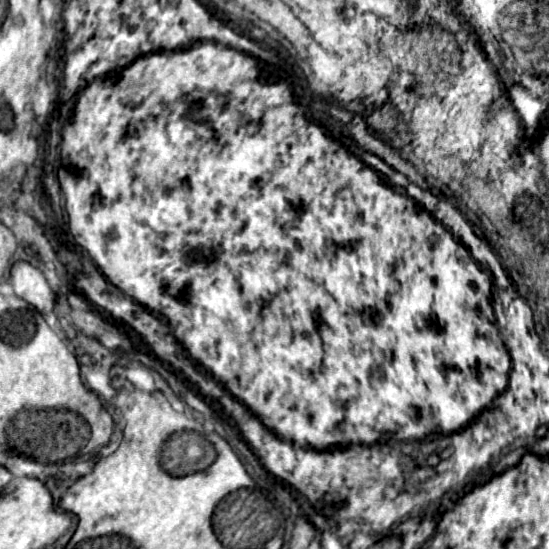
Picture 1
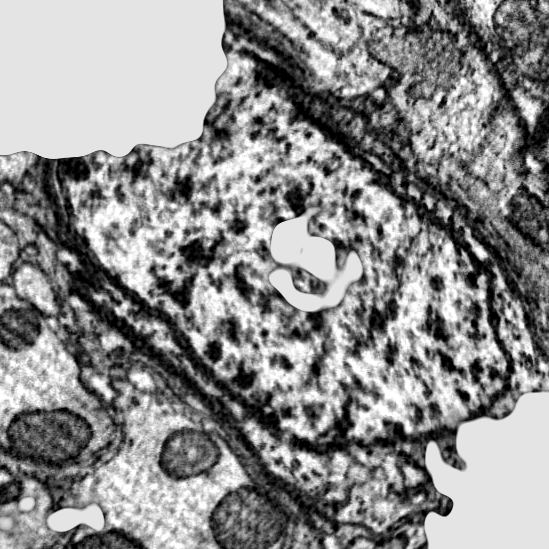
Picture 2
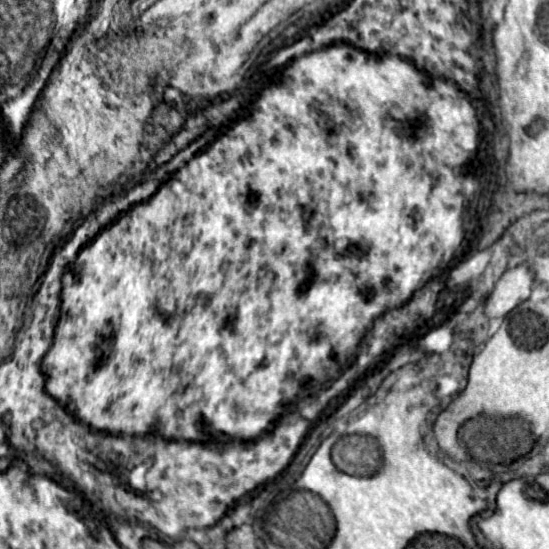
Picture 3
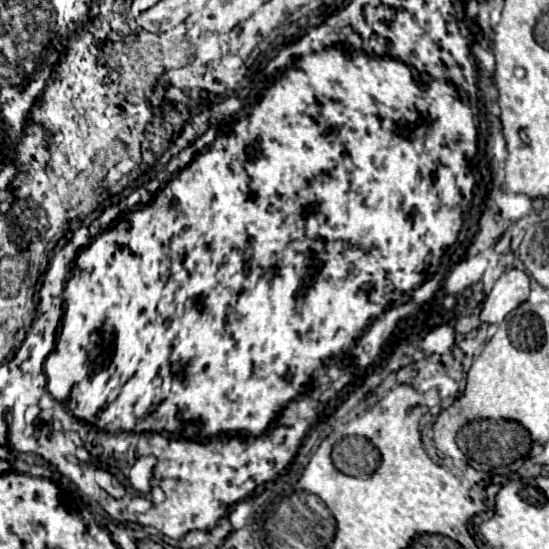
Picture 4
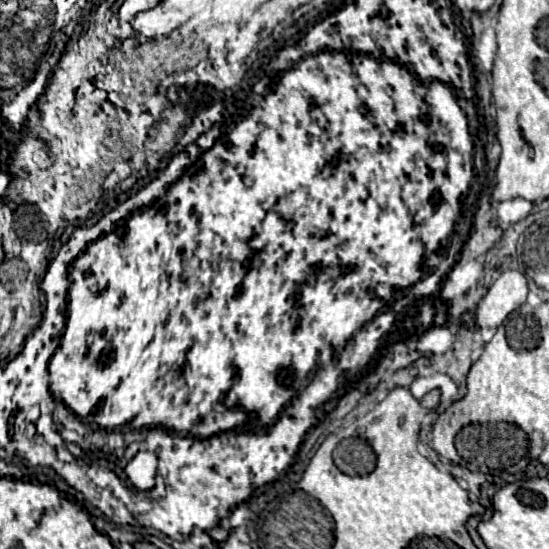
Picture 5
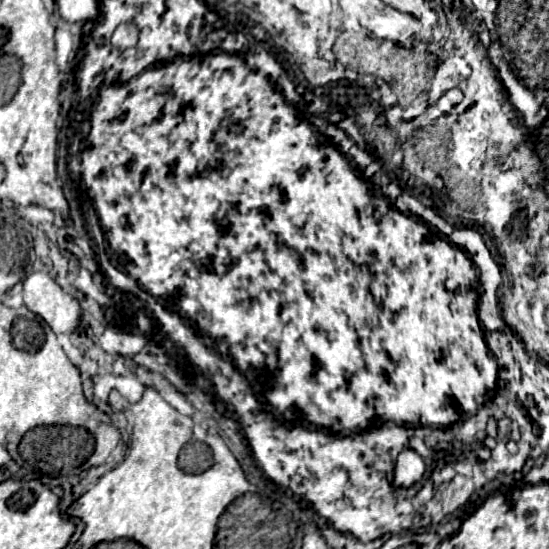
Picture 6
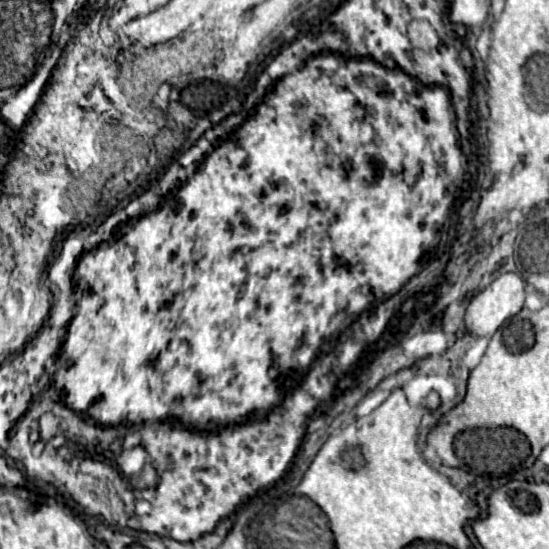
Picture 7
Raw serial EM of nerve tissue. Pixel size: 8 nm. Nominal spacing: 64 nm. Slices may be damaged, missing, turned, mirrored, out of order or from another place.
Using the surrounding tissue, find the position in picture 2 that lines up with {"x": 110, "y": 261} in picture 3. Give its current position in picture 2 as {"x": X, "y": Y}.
{"x": 438, "y": 261}

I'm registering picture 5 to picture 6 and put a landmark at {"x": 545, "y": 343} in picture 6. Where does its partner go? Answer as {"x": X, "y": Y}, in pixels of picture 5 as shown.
{"x": 3, "y": 343}

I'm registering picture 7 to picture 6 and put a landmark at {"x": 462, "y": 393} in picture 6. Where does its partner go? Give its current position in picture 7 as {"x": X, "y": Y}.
{"x": 86, "y": 393}

